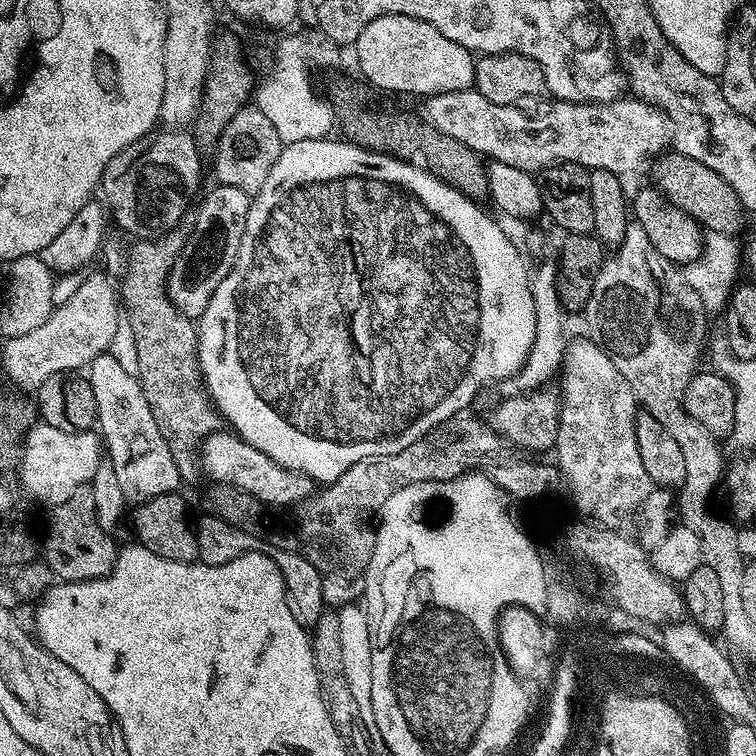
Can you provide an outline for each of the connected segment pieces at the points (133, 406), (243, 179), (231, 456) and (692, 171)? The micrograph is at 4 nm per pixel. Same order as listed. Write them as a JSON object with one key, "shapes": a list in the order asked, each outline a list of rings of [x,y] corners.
{"shapes":[[[[111,351],[92,359],[86,372],[86,379],[94,390],[98,432],[106,449],[107,459],[118,474],[122,494],[129,505],[145,504],[150,498],[158,498],[167,492],[175,492],[181,487],[180,471],[170,454],[154,414],[146,402],[139,379]]],[[[246,106],[226,122],[216,144],[216,180],[226,186],[238,186],[238,190],[254,194],[270,178],[274,162],[278,162],[285,143],[278,138],[278,130],[270,123],[270,118],[255,106]]],[[[217,430],[209,435],[201,444],[198,459],[201,471],[206,478],[208,476],[209,481],[246,490],[271,507],[294,506],[311,496],[316,488],[315,481],[308,475],[282,467],[280,463],[274,462],[268,455],[262,454],[256,447],[250,446],[237,434],[228,430]]],[[[668,150],[651,165],[651,183],[667,200],[678,210],[686,210],[705,229],[722,232],[727,236],[735,237],[736,231],[744,224],[746,213],[740,203],[738,194],[722,178],[722,174],[714,174],[710,166],[702,166],[694,158],[686,158],[682,153]]]]}

